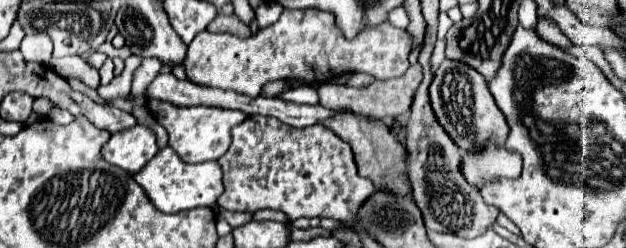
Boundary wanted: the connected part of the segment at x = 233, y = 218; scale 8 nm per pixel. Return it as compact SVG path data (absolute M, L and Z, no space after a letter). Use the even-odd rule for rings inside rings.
M219 206L213 208L215 210L215 216L219 218L225 218L229 222L231 228L237 228L237 226L243 226L251 220L251 214L249 212L229 212L229 210L221 210Z

